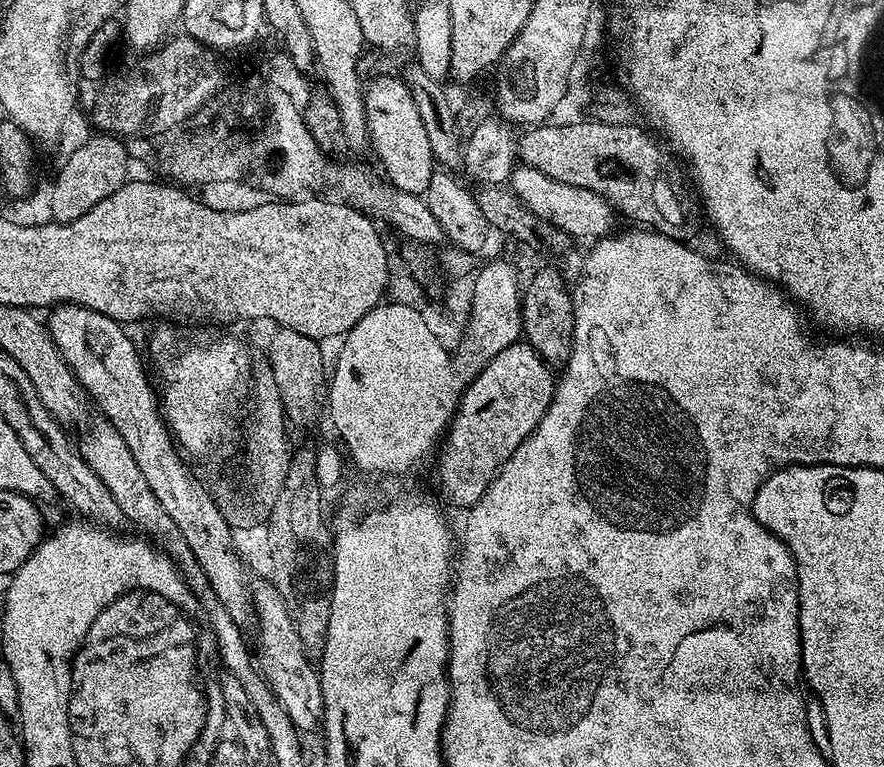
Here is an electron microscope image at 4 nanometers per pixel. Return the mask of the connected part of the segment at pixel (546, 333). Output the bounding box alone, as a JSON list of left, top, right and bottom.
[521,268,573,367]

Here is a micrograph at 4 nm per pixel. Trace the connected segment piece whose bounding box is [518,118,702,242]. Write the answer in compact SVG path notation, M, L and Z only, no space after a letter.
M593 118L580 120L577 124L552 123L529 127L525 131L528 133L519 137L521 165L536 168L558 182L566 182L566 186L592 190L611 206L613 213L620 215L621 212L626 219L636 223L633 225L643 226L666 238L691 241L691 236L700 228L700 220L702 224L701 209L690 195L681 161L674 158L651 131L643 132L639 123L606 125Z

